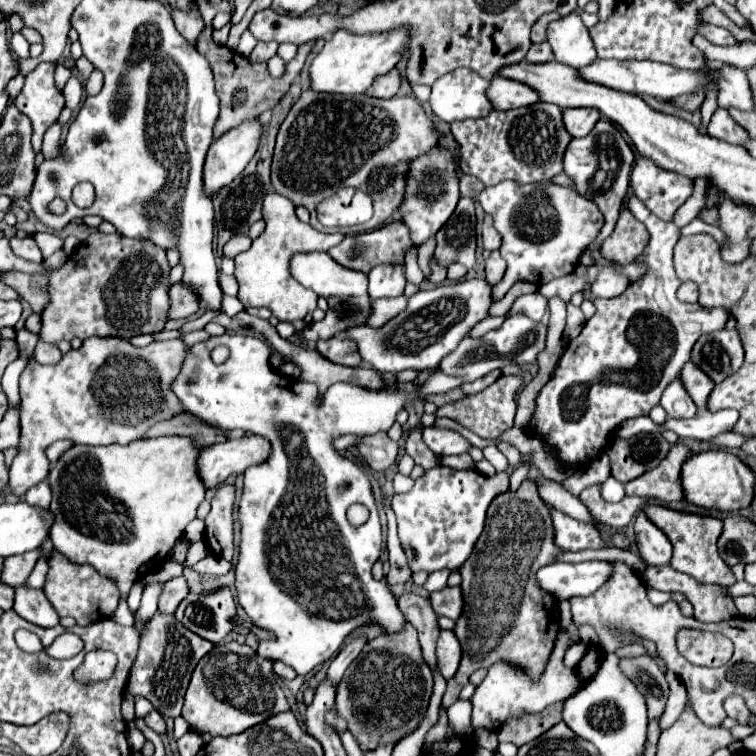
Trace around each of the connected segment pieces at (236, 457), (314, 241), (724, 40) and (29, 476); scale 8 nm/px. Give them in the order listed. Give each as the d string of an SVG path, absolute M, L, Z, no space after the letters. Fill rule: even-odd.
M253 434L203 448L197 456L201 482L205 482L205 488L215 488L217 484L223 484L231 474L241 474L249 466L261 464L267 454L269 442Z
M269 192L263 200L263 220L265 230L253 240L251 248L235 258L235 278L239 282L239 300L249 306L265 306L279 320L291 322L297 330L307 326L305 318L311 318L317 308L317 294L295 282L289 274L289 258L297 252L327 252L339 244L345 236L341 232L317 232L311 224L303 224L295 216L295 206L289 198Z
M701 24L699 32L701 32L701 34L705 34L709 42L719 44L719 46L733 46L733 44L737 44L737 40L731 36L731 32L729 32L729 30L725 30L725 28L721 28L721 26Z
M87 338L79 350L69 350L57 364L39 364L35 358L29 360L21 372L21 440L17 456L9 468L9 492L23 498L29 488L43 482L49 472L49 460L45 448L55 440L73 440L75 444L129 444L141 438L151 424L171 418L181 412L177 396L169 390L169 384L181 370L187 346L181 340L151 342L145 348L133 346L123 338Z

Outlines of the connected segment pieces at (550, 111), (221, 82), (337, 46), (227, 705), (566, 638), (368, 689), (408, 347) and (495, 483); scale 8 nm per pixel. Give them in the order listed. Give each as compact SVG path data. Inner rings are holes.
M547 102L507 112L493 110L481 120L453 122L451 134L459 144L459 170L479 178L485 186L495 186L503 180L515 180L519 184L551 182L563 172L561 156L565 154L565 148L571 140L563 124L561 108Z
M199 36L197 38L197 50L211 64L211 70L213 70L213 76L215 76L215 92L221 100L221 112L219 112L219 120L213 128L213 140L221 138L225 132L229 132L237 124L243 124L245 120L251 120L251 118L261 118L263 112L273 110L277 106L277 102L289 90L289 86L291 86L293 78L297 76L297 72L303 68L305 58L311 52L311 46L313 46L313 42L299 46L299 52L297 52L295 60L291 60L287 64L285 76L281 80L273 80L271 74L267 72L265 64L249 62L245 56L241 56L237 52L205 52L205 36Z
M345 30L335 32L323 46L323 50L313 58L309 66L309 80L313 92L329 94L361 94L375 76L389 72L401 58L401 52L409 36L405 30L391 30L383 34L349 34Z
M215 644L213 650L201 658L191 676L181 716L197 734L207 732L211 736L233 736L261 724L273 714L287 712L289 704L271 670L273 662L261 658L247 644Z
M567 630L559 632L559 636L555 640L553 654L551 654L551 658L547 662L547 668L545 668L545 672L543 672L543 676L539 678L537 684L533 684L525 674L515 672L511 666L507 666L503 662L493 664L487 672L487 678L481 682L481 686L477 686L475 694L471 696L471 706L473 706L471 726L473 728L487 728L487 730L495 732L509 718L521 718L525 714L537 714L543 708L547 708L549 704L561 702L561 700L569 698L571 694L575 694L581 688L581 680L579 680L575 668L567 668L563 664L563 654L577 640L579 638L571 636Z
M409 624L397 636L377 636L363 646L339 684L335 704L349 722L347 730L353 734L361 750L367 752L375 750L379 744L397 742L413 732L427 712L431 690L431 668L423 660L417 630Z
M485 280L443 284L433 290L419 290L409 298L407 308L385 326L373 328L369 324L359 324L357 328L349 328L349 332L345 332L345 338L353 340L363 362L381 374L395 374L405 368L435 370L441 358L455 350L459 340L469 336L471 328L477 322L487 318L491 302L491 286Z
M435 466L425 470L425 476L415 480L415 486L409 492L393 494L391 506L397 514L399 538L411 570L459 570L483 532L489 504L495 496L509 490L511 472L513 468L509 466L509 470L497 472L495 476L483 476L477 470Z

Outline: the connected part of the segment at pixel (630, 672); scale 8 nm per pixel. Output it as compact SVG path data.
M649 656L621 658L619 666L625 672L625 676L633 678L633 682L637 684L637 690L645 696L647 708L649 708L649 720L659 718L665 710L669 686L663 672L655 664L655 660Z

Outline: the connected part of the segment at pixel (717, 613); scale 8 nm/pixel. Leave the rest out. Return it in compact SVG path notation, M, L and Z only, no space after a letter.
M685 574L685 596L695 608L695 618L703 622L719 622L737 616L733 600L723 596L723 592L725 588L721 586L703 586Z

